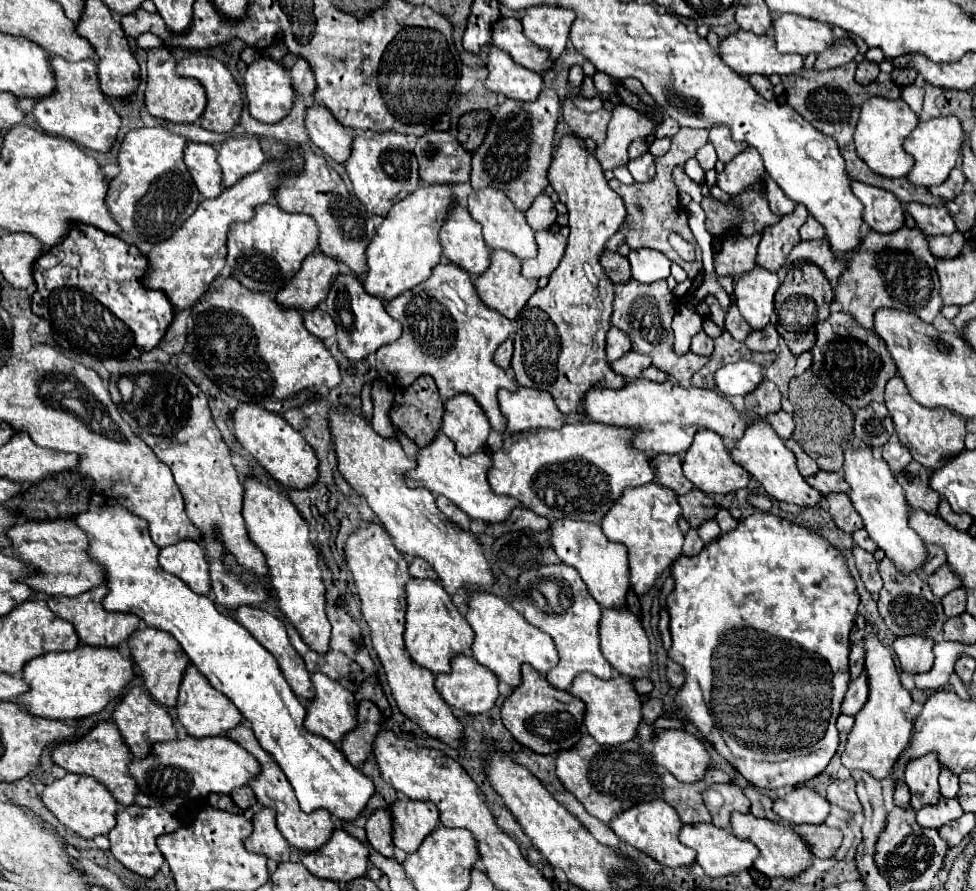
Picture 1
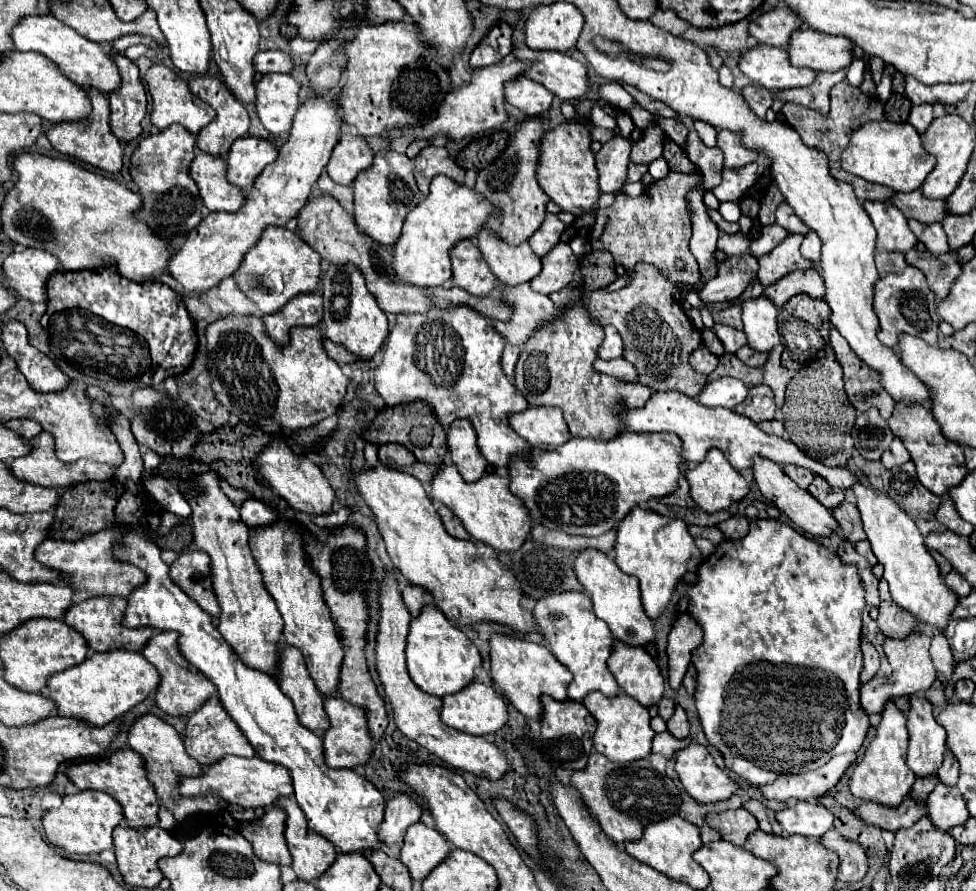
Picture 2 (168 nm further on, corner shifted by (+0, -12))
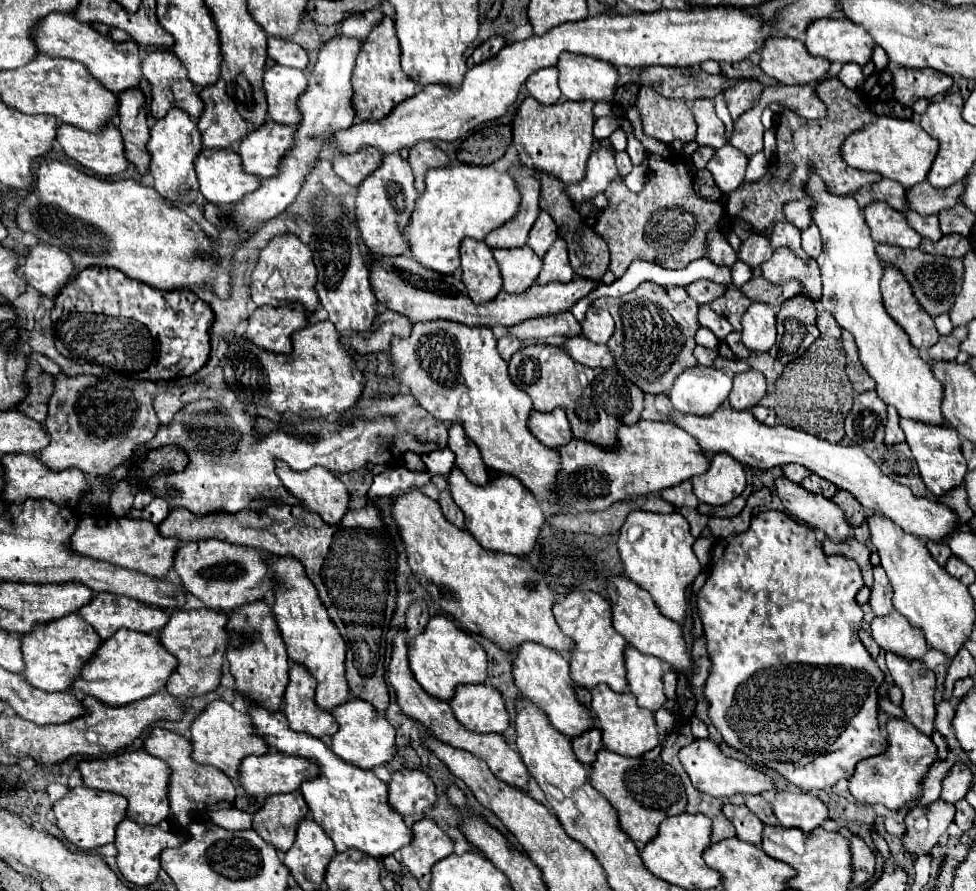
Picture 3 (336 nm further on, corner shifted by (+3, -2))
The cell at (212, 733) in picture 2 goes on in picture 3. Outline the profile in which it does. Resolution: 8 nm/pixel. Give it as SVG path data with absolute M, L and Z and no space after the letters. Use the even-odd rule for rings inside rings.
M222 700L210 702L194 718L194 722L190 726L190 734L192 734L192 758L196 762L204 762L204 764L212 764L212 766L220 768L230 778L236 778L242 758L246 758L250 754L266 754L270 750L268 744L254 734L250 716L246 712L234 710L232 704L222 702Z

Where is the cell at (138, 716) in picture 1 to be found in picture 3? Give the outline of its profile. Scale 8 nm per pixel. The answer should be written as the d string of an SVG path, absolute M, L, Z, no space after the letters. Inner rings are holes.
M154 726L152 732L146 736L144 740L144 750L160 760L164 760L170 766L170 782L168 782L168 800L170 800L170 810L174 814L174 818L186 826L190 822L190 814L194 810L202 810L202 808L210 808L214 804L232 804L236 798L236 788L232 784L232 780L222 772L216 770L214 766L208 764L198 764L192 760L190 752L190 740L170 732L166 728Z

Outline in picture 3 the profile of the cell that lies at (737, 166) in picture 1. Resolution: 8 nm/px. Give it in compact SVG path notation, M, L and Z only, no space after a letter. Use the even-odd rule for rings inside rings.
M726 144L720 150L716 150L714 158L708 162L706 168L712 172L716 186L724 194L730 194L742 184L746 164L748 164L748 156L744 152L732 148L730 144Z

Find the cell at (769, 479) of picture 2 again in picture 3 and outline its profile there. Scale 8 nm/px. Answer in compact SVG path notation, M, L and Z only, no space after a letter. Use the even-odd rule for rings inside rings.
M784 476L776 478L774 486L778 490L778 498L792 516L800 518L812 528L824 530L836 542L850 536L850 526L844 520L844 512L832 500L812 494Z

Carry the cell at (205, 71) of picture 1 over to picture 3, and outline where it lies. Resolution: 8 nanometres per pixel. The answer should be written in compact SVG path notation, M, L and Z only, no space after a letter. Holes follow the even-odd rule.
M224 80L200 90L206 108L198 118L204 148L230 148L248 134L248 122L236 112L236 104L228 98Z

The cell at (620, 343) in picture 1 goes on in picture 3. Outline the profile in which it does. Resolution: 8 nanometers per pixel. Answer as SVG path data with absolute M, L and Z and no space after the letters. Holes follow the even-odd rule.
M590 308L586 312L586 320L582 322L582 334L594 344L606 344L614 334L614 320L608 310Z

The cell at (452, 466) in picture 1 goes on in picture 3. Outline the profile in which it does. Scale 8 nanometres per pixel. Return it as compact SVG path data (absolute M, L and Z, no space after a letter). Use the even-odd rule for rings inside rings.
M454 466L446 476L446 480L454 502L460 506L460 510L466 516L466 530L486 550L496 550L506 554L528 554L534 548L540 526L544 524L546 516L536 496L522 482L518 482L518 478L510 474L500 474L492 478L488 484L476 486L468 482L468 478L460 472L460 468Z

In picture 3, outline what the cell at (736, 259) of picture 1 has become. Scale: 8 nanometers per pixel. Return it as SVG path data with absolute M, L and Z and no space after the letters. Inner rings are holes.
M696 280L696 282L686 286L686 292L692 300L696 300L702 306L702 304L710 304L716 298L724 296L726 286L724 284L714 284L712 280Z

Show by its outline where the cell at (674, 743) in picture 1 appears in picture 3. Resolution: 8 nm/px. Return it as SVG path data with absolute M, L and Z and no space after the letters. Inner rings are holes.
M696 738L688 746L684 746L678 756L680 756L680 762L682 762L684 770L688 772L694 788L708 796L728 798L734 794L762 794L766 790L774 790L774 782L770 778L766 778L762 772L754 770L752 766L748 766L740 760L724 756L710 738Z

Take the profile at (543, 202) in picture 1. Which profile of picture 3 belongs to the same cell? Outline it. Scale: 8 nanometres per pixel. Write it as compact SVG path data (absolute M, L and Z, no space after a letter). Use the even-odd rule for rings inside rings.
M540 212L538 220L534 222L530 236L528 236L528 246L542 258L548 248L554 244L554 240L558 238L558 224L552 222L552 218L548 216L548 212Z

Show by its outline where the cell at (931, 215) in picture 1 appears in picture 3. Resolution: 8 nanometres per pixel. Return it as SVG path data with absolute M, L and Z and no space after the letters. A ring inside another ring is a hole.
M908 210L906 220L922 238L928 238L932 242L938 242L942 238L940 226L938 226L938 216L934 216L934 214L932 216L922 216L922 214L916 214L914 210Z

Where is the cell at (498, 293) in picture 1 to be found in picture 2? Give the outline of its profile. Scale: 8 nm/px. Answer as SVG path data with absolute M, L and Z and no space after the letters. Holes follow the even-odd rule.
M519 284L519 288L501 286L501 290L503 300L515 300L515 316L511 316L511 324L495 324L495 330L499 330L509 344L523 348L541 322L551 322L561 314L547 296L533 292L529 284Z

